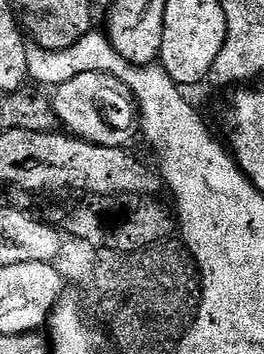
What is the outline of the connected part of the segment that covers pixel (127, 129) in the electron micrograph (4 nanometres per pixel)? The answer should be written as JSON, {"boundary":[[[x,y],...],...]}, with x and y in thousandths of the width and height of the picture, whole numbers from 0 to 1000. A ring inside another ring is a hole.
{"boundary":[[[371,198],[277,206],[265,226],[208,246],[189,285],[223,347],[254,376],[322,390],[364,412],[481,415],[500,376],[523,367],[523,291],[500,257],[432,215]]]}

